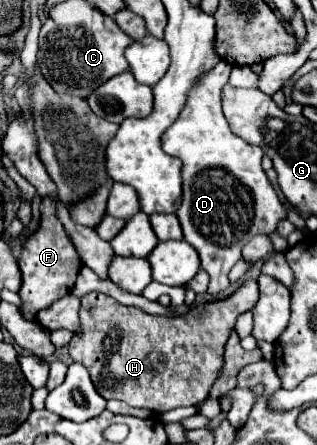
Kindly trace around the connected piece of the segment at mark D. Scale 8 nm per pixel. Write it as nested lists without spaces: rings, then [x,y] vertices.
[[[220,61],[196,85],[176,123],[162,135],[162,149],[184,163],[184,199],[176,213],[184,231],[184,239],[196,247],[202,267],[210,273],[208,295],[216,297],[228,289],[228,271],[242,257],[242,247],[260,233],[274,233],[276,223],[286,211],[260,167],[264,151],[236,137],[222,113],[220,91],[228,83],[232,65]]]

